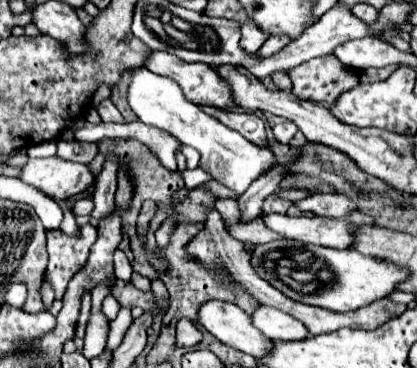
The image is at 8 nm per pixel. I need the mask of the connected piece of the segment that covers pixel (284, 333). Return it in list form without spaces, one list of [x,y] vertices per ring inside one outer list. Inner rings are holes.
[[[259,305],[253,315],[253,325],[269,339],[277,341],[295,341],[295,339],[305,339],[305,335],[309,335],[309,331],[305,329],[305,325],[301,321],[297,321],[295,317],[277,311],[275,307],[265,307]]]

